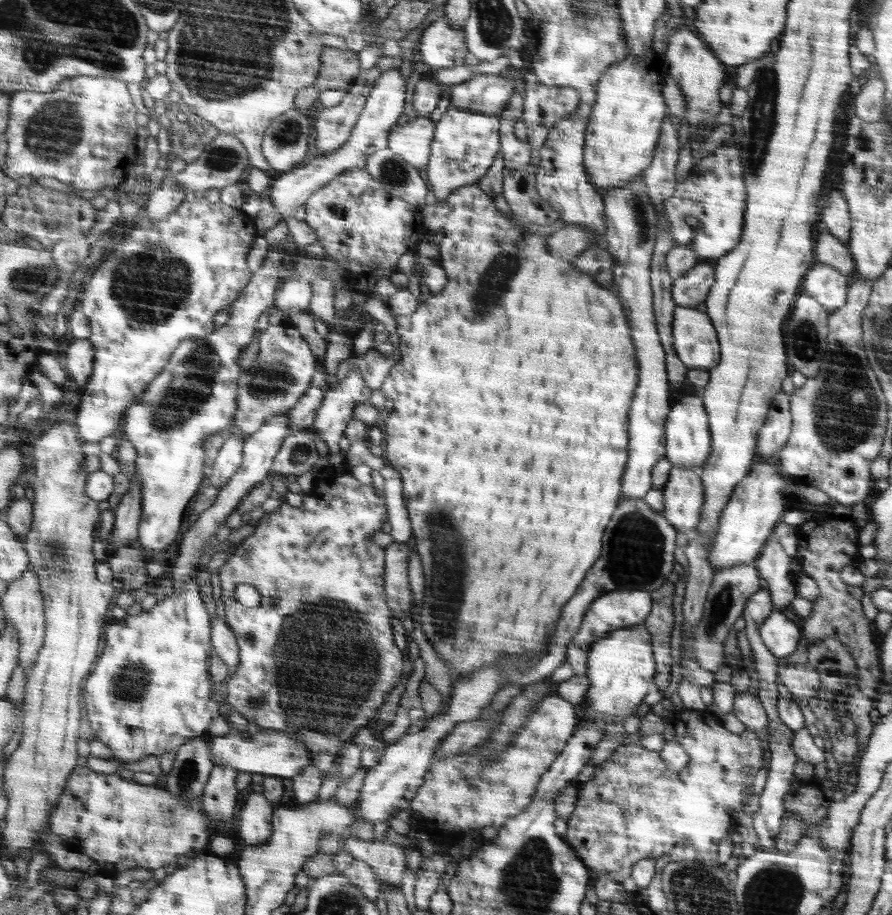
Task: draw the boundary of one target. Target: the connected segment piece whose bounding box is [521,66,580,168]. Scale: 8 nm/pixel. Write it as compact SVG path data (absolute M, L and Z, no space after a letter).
M525 66L521 69L521 72L524 74L523 80L526 83L526 96L524 98L523 117L521 120L526 124L527 141L530 143L530 147L532 147L532 156L530 156L529 164L538 168L540 147L545 143L552 127L576 110L580 101L580 94L578 94L578 90L574 90L571 87L552 87L541 84L535 76L536 72L531 72Z

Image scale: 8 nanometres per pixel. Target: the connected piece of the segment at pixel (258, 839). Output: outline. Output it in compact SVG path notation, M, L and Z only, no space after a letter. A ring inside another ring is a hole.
M248 792L241 818L241 836L248 845L266 844L272 836L272 817L275 806L262 793Z

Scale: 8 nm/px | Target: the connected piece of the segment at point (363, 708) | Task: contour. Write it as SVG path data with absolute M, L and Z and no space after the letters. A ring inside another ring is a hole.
M346 463L342 465L329 466L319 471L315 477L313 493L299 491L302 496L300 506L291 506L282 500L282 505L274 512L268 512L258 521L258 527L252 536L244 538L239 544L237 552L234 553L225 565L220 569L220 580L222 582L222 598L225 602L226 620L239 638L242 656L242 665L239 672L228 677L225 682L225 690L228 693L226 702L248 720L255 722L264 731L274 729L284 731L294 737L296 741L306 743L310 749L310 758L318 752L330 750L340 756L341 750L353 742L353 738L359 728L369 727L372 722L380 718L380 710L388 706L388 698L392 698L392 690L400 686L400 679L404 678L404 671L408 671L409 654L407 650L400 650L400 642L396 642L396 630L399 630L399 620L396 614L392 614L392 608L387 603L387 551L384 546L378 546L371 540L376 532L384 530L384 523L388 522L388 505L386 499L376 495L376 488L372 483L362 484L352 475L352 466ZM240 584L250 584L258 592L262 602L256 608L244 606L236 598L236 590ZM256 699L258 708L250 706L250 701Z

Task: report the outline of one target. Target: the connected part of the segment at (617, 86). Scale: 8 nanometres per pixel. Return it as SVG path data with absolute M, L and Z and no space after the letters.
M653 51L647 57L627 56L604 74L604 82L600 82L600 102L596 102L591 111L583 154L586 159L583 165L600 194L631 184L651 168L664 118L672 110L672 106L668 106L668 94L664 94L669 70L665 54Z

